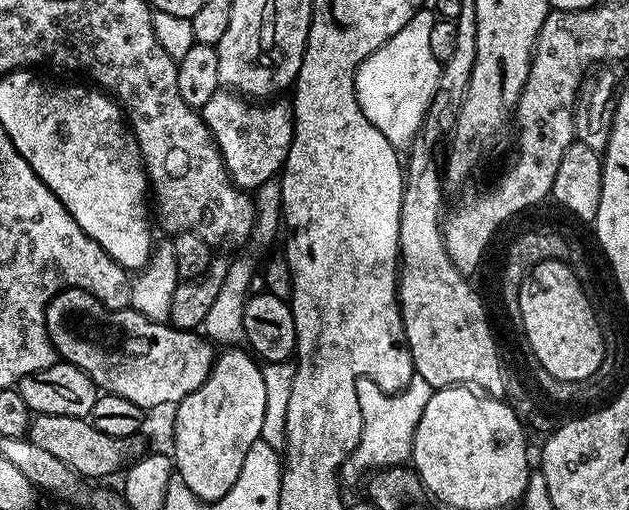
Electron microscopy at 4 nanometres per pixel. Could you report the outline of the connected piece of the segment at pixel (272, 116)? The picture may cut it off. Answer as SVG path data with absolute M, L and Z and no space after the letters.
M221 89L205 101L201 114L207 128L215 137L227 171L236 187L251 193L276 178L287 160L289 145L293 141L295 113L290 102L252 101L230 89Z

